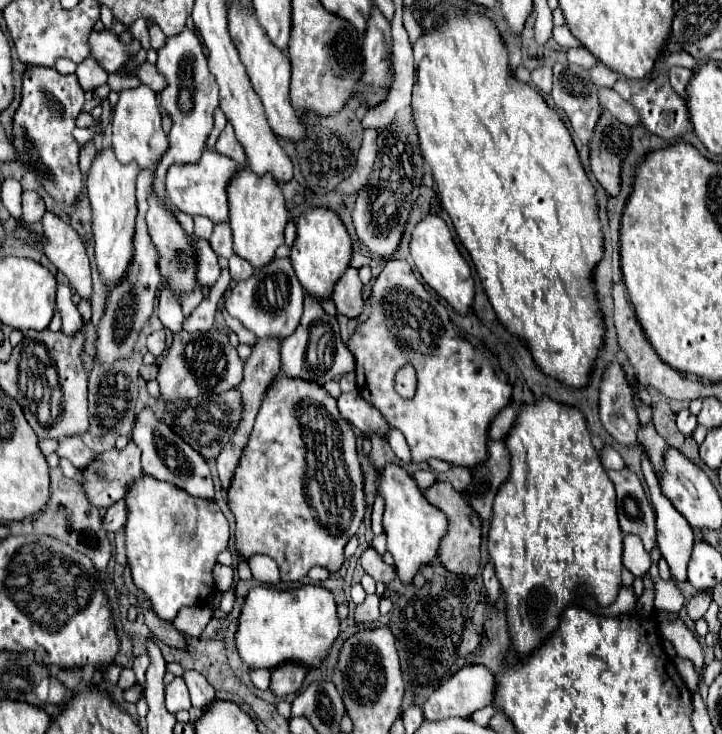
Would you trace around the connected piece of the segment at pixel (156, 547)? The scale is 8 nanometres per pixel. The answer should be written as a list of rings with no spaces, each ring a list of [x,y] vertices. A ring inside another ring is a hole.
[[[143,475],[125,495],[127,523],[125,547],[133,583],[151,601],[153,611],[173,621],[181,607],[203,605],[215,591],[213,567],[217,555],[229,545],[229,525],[215,501],[199,499],[159,479]]]

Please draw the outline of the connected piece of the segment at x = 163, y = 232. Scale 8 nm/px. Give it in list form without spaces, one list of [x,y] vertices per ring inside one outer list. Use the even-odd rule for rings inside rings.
[[[151,193],[151,199],[149,199],[147,227],[149,227],[149,235],[151,235],[153,243],[159,249],[159,269],[161,269],[161,275],[163,275],[163,279],[171,281],[173,295],[177,297],[183,291],[191,291],[191,287],[195,287],[195,283],[197,283],[195,281],[195,265],[193,265],[191,255],[189,255],[189,251],[191,251],[191,237],[183,233],[183,229],[179,227],[179,223],[175,221],[175,217],[171,213],[171,207],[167,203],[159,201],[155,193]]]

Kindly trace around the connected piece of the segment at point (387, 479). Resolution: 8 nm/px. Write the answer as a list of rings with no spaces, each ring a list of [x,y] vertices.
[[[387,463],[379,471],[375,487],[377,487],[377,495],[381,495],[385,501],[383,529],[387,535],[387,551],[395,559],[395,569],[401,583],[411,583],[419,567],[435,559],[439,549],[439,539],[447,531],[447,517],[423,497],[415,479],[409,477],[409,473],[395,463]]]

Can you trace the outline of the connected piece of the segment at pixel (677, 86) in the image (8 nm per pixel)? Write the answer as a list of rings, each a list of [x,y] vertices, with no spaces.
[[[673,67],[673,69],[669,71],[671,87],[675,89],[675,93],[677,93],[677,95],[685,97],[685,87],[687,87],[687,83],[689,83],[691,75],[693,75],[693,71],[689,71],[689,69],[685,69],[685,67]]]

